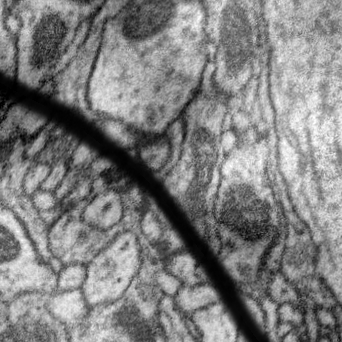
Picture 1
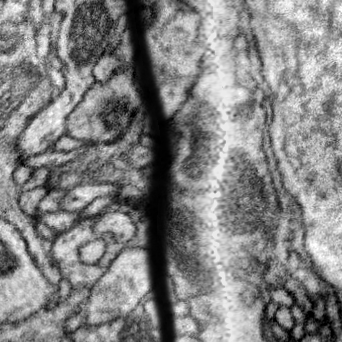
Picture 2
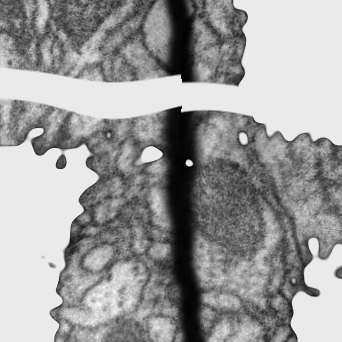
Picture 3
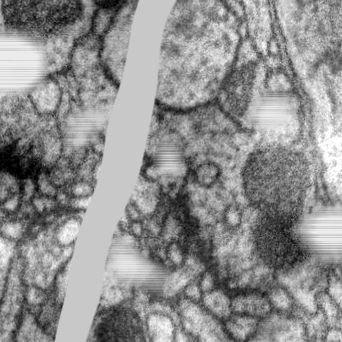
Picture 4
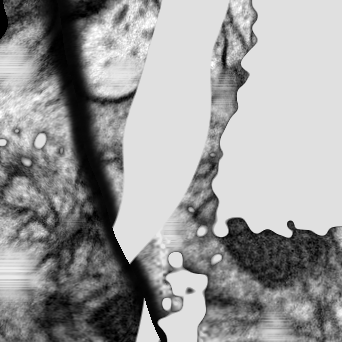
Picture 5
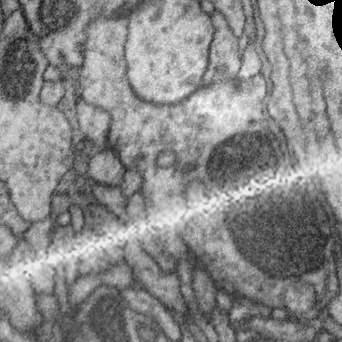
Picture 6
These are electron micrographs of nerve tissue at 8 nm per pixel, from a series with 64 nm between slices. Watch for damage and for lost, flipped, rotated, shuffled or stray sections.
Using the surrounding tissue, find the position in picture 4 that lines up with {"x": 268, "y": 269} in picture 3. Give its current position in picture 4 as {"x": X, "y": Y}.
{"x": 310, "y": 258}

